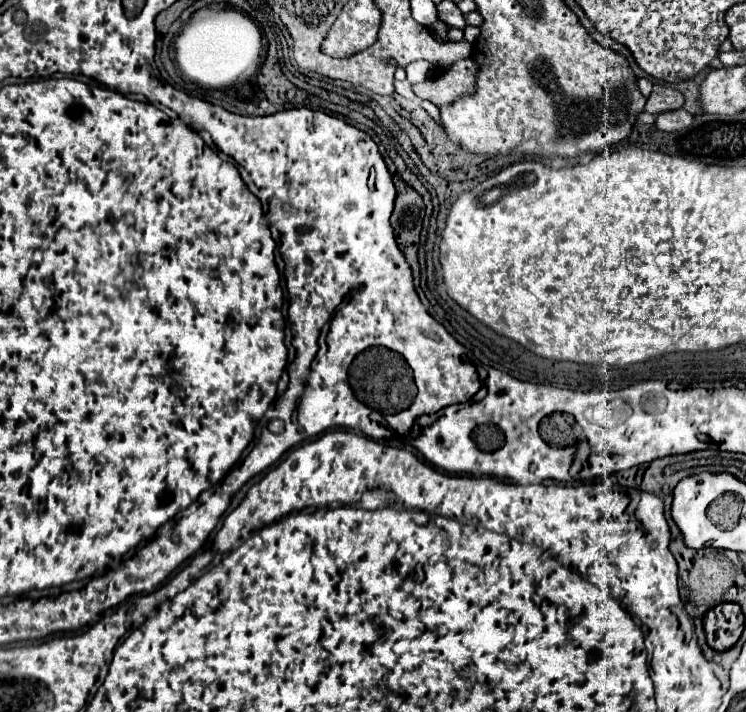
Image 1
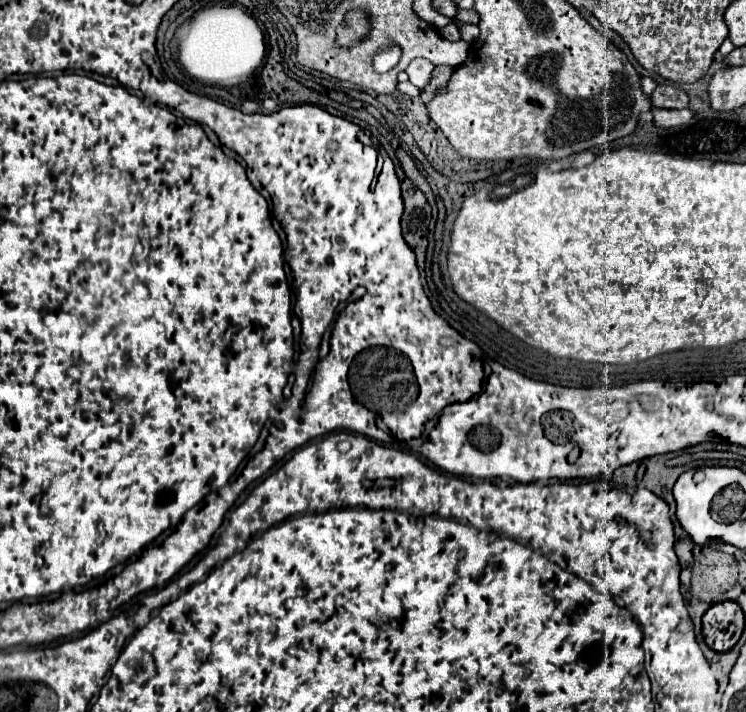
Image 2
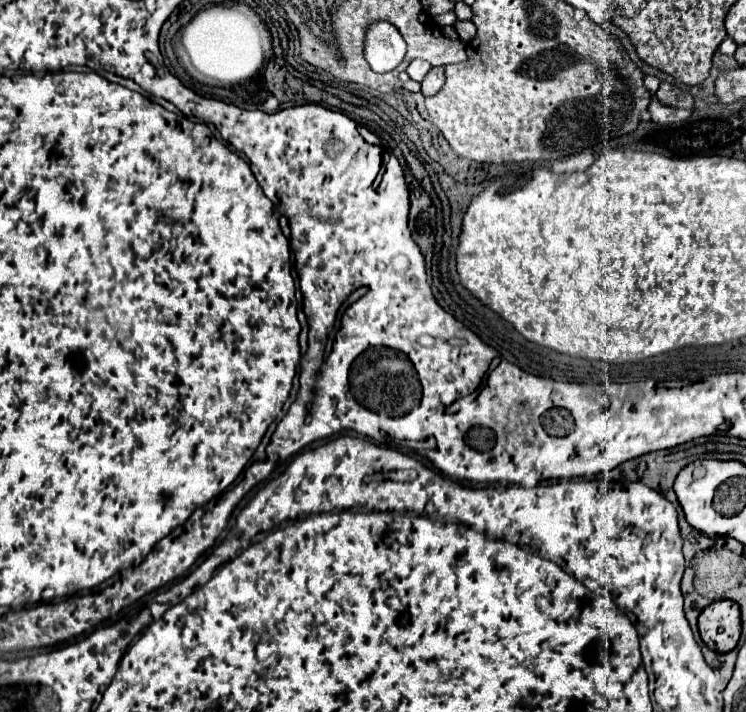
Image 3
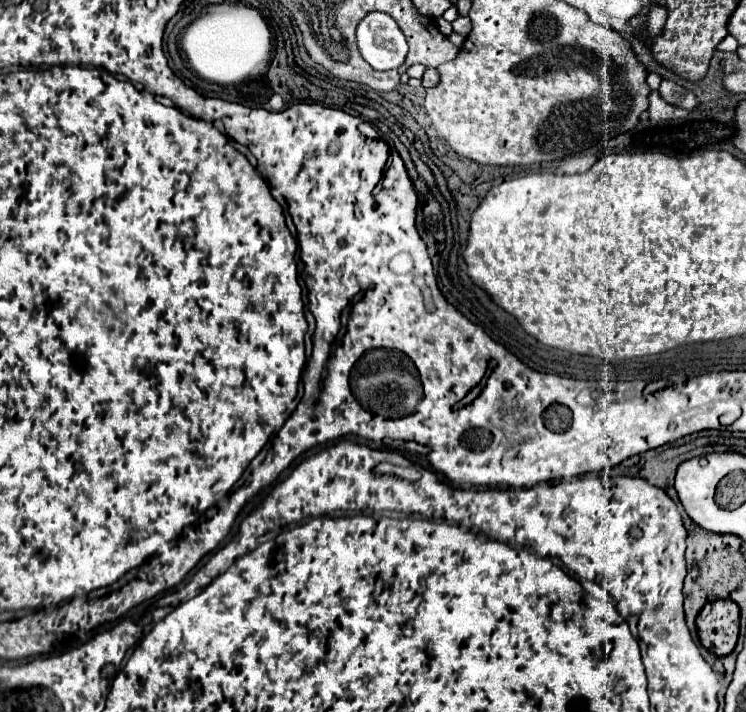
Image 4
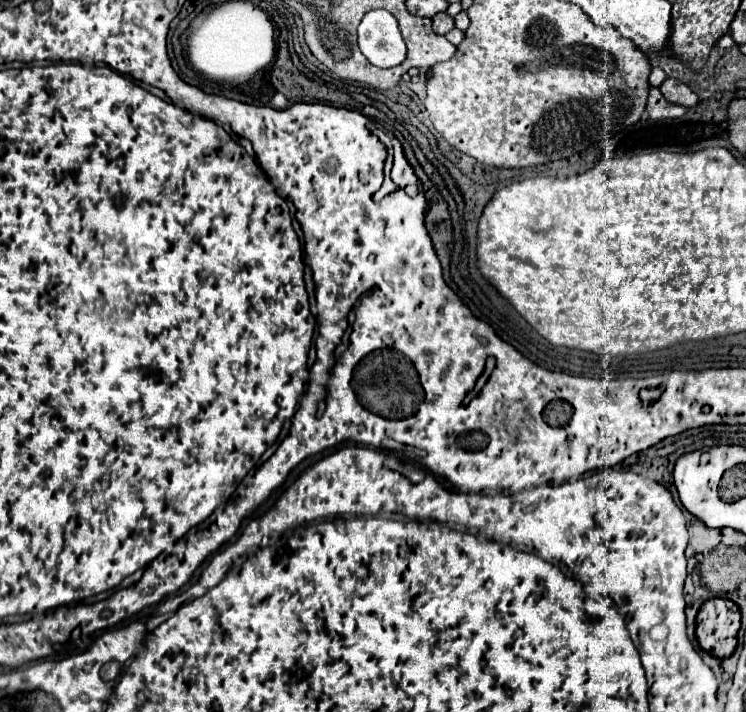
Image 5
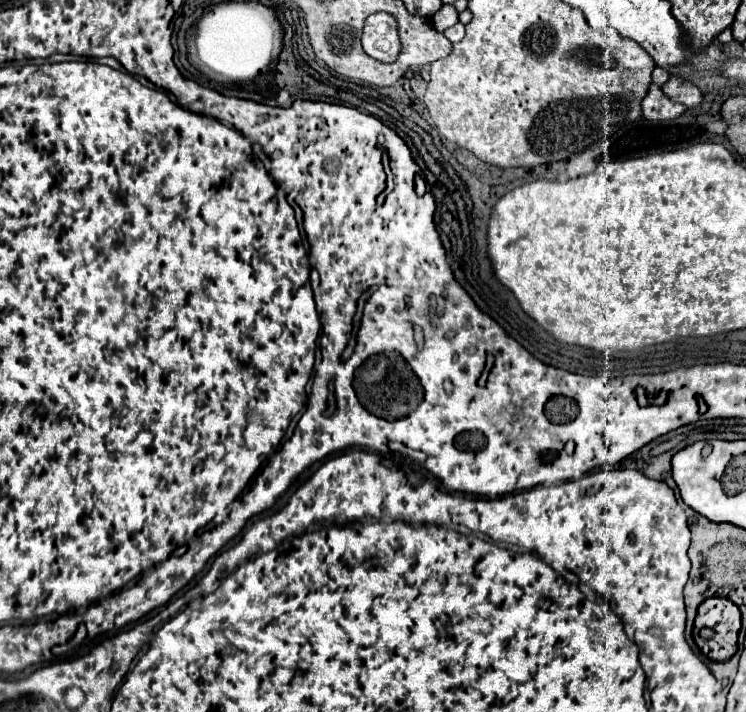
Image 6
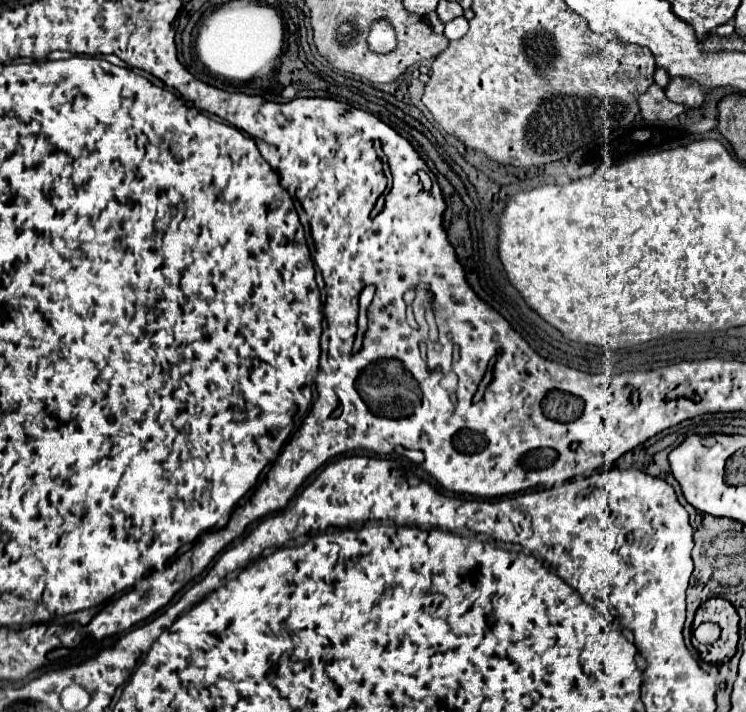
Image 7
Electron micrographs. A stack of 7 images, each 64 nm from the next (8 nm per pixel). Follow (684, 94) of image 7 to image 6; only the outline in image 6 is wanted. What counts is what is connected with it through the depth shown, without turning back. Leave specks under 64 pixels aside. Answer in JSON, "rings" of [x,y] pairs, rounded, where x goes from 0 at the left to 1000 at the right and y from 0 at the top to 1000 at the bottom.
{"rings":[[[898,107],[898,112],[887,121],[887,129],[901,143],[912,143],[922,152],[933,152],[941,143],[941,129],[928,115],[922,115],[912,107]]]}

